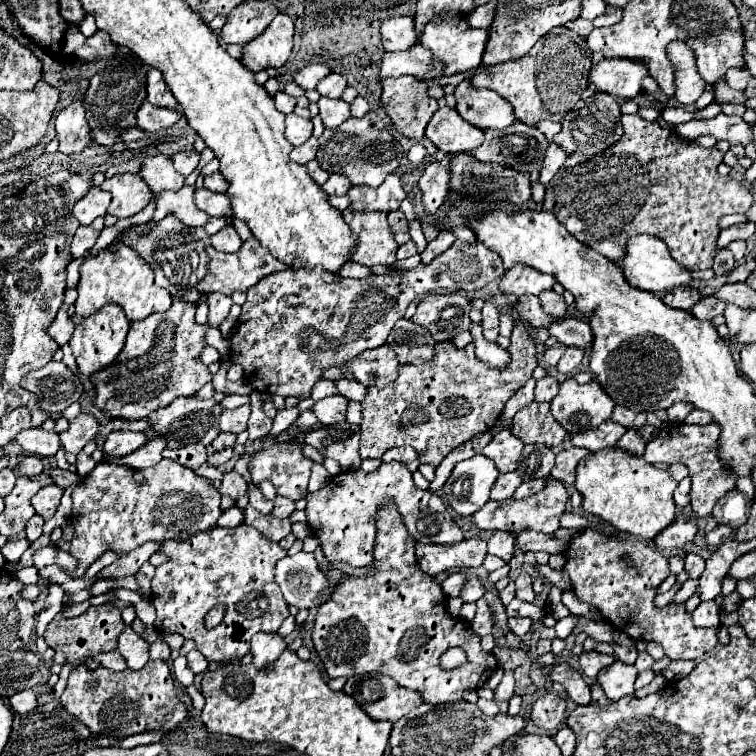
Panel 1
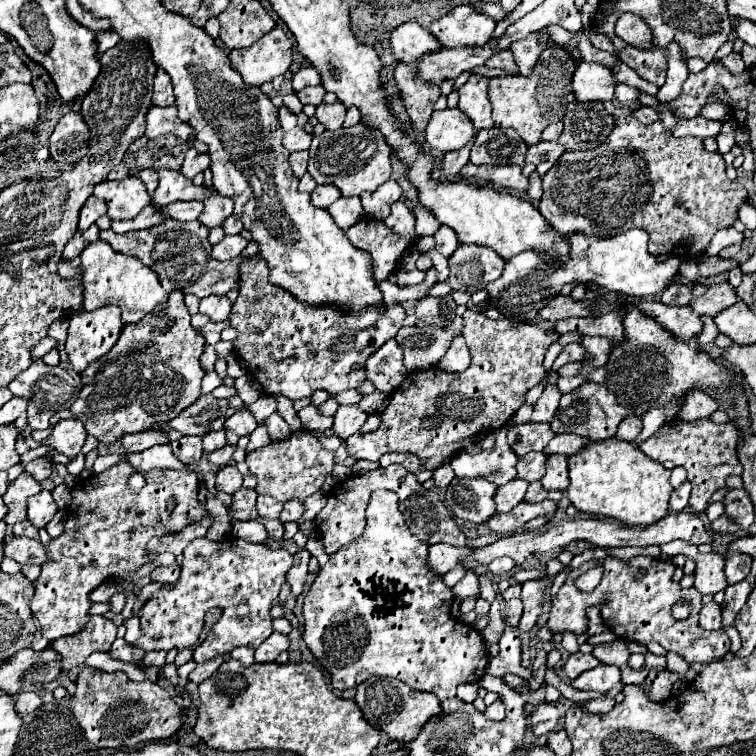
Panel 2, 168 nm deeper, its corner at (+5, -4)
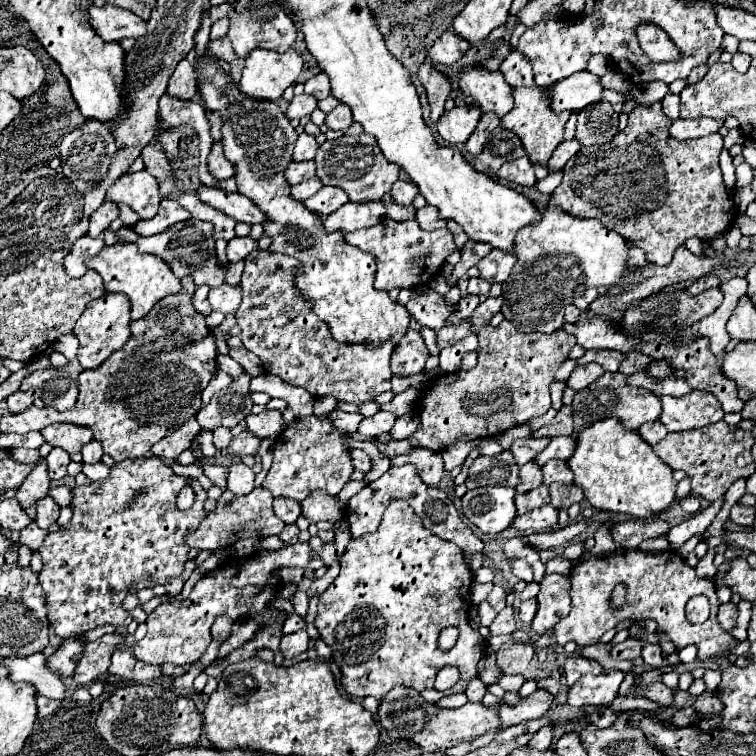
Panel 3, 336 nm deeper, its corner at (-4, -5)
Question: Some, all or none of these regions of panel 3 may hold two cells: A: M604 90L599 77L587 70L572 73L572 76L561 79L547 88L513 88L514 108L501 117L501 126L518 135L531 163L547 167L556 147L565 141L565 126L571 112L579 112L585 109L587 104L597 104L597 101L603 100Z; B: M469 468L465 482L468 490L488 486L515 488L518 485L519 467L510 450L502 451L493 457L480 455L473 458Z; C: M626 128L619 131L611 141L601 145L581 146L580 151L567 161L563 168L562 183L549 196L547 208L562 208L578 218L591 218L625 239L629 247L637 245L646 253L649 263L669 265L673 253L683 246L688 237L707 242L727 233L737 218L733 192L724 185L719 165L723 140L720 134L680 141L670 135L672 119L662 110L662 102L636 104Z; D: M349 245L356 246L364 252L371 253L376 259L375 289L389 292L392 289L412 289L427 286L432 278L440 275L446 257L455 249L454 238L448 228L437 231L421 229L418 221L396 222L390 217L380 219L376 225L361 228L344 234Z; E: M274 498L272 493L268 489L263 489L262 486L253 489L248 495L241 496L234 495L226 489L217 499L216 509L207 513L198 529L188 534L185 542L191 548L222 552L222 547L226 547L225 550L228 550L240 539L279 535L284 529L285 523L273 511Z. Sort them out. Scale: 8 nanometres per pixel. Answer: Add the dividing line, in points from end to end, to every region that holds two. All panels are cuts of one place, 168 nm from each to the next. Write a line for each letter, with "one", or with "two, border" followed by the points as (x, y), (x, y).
A: two, border (547, 88), (549, 108), (553, 112), (564, 110), (570, 112)
B: one
C: one
D: one
E: one

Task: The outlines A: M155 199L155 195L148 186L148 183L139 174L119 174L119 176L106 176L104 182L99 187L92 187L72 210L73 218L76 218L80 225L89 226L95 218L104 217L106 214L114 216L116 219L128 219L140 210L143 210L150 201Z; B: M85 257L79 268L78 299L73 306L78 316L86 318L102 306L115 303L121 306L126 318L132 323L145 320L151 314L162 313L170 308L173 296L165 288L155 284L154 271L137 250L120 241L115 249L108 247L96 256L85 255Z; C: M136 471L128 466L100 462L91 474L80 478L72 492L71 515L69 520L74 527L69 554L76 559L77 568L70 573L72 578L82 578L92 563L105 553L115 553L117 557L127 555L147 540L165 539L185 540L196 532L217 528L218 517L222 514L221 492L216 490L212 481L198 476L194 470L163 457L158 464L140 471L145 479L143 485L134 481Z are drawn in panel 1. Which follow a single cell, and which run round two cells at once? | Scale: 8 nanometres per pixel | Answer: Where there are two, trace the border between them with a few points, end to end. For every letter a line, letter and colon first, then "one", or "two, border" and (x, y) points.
A: two, border (98, 187), (106, 190), (110, 196), (106, 209), (107, 212)
B: one
C: one

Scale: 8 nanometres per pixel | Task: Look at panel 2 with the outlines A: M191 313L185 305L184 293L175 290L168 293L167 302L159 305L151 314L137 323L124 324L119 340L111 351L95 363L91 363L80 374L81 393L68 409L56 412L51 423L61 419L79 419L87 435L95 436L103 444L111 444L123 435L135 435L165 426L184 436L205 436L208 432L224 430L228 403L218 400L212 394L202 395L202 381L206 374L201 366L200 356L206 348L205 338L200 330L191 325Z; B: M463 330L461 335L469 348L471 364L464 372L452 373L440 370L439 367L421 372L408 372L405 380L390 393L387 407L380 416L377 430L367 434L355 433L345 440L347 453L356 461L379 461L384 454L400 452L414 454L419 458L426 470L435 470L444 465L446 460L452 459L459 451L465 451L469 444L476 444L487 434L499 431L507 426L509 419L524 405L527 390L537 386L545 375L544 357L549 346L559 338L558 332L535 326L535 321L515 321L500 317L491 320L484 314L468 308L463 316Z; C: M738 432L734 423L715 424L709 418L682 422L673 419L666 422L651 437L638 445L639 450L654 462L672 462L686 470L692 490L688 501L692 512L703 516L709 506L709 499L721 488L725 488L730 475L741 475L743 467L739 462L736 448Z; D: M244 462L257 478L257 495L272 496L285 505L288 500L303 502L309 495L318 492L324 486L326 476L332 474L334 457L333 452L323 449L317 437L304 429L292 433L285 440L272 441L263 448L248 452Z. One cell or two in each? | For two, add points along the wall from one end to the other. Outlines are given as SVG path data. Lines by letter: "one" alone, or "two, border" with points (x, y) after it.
A: two, border (202, 395), (189, 406), (183, 408), (167, 425)
B: one
C: one
D: one

